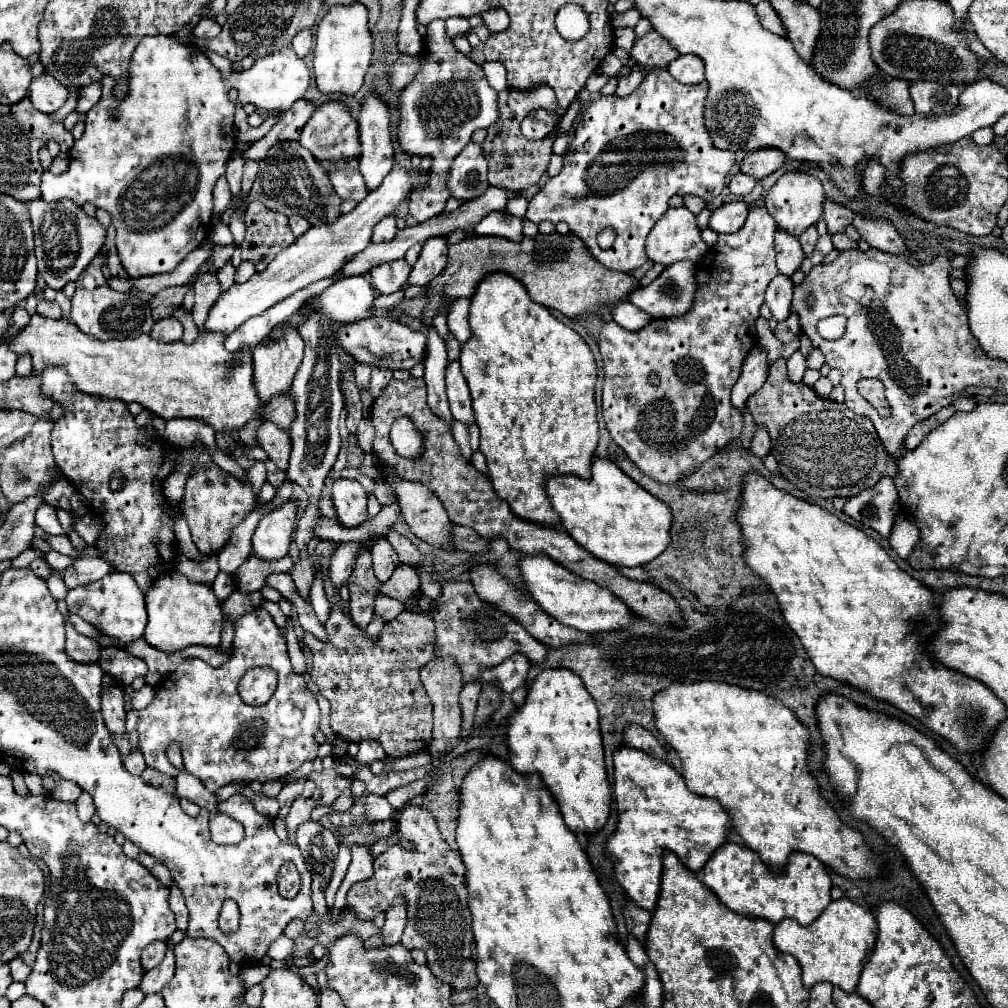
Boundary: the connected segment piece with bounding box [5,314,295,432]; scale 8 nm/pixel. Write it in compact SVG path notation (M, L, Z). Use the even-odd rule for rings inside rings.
M33 314L23 330L5 340L19 356L31 354L35 372L43 372L45 366L61 366L79 392L121 398L127 404L139 402L165 420L205 418L215 430L231 432L257 416L265 416L283 430L287 430L295 418L295 406L287 392L271 398L267 404L257 400L251 354L237 356L237 368L231 374L225 370L225 364L233 360L233 352L227 352L223 346L225 334L201 332L193 344L185 344L183 340L153 342L149 334L103 342L81 334L71 320L53 320L43 314Z

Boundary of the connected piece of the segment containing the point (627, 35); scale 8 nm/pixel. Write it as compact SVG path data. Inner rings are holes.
M617 28L615 30L615 44L623 50L631 50L633 48L633 42L635 42L635 34L633 34L633 28Z

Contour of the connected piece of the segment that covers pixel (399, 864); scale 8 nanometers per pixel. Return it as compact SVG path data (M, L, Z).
M409 804L401 810L397 818L397 836L409 840L413 848L403 848L393 844L387 852L373 860L375 874L367 880L355 882L349 888L349 906L361 920L373 920L379 912L387 912L395 898L405 898L407 902L407 926L401 944L407 950L419 948L427 954L427 966L437 978L453 986L453 990L463 990L467 986L477 986L475 962L471 958L471 912L467 906L465 890L465 868L459 852L453 852L449 844L441 838L435 816L427 806Z

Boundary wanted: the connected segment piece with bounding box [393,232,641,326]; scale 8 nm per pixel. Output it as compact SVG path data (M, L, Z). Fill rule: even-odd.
M569 232L569 234L537 234L535 238L523 236L521 242L509 242L499 236L469 236L457 244L449 246L449 258L445 270L431 282L429 296L427 298L413 298L403 300L397 310L395 318L399 318L401 312L409 314L411 318L423 316L425 326L431 324L431 318L437 314L441 306L441 296L445 296L445 302L451 302L459 296L471 298L475 292L477 282L495 270L505 270L513 274L517 280L523 282L529 296L551 308L559 310L567 318L589 318L597 314L603 306L615 304L623 298L629 298L635 290L641 288L641 282L633 274L609 270L601 266L589 250L585 250L585 244ZM425 310L425 314L423 314Z

